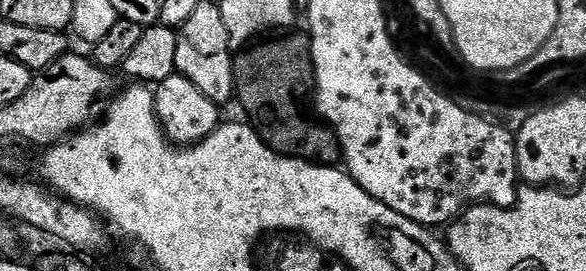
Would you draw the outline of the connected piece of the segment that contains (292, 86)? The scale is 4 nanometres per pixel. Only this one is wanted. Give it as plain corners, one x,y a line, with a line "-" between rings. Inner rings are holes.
296,32
277,36
280,37
277,41
261,40
235,54
232,62
236,84
234,97
237,102
240,100
245,115
249,117
245,118
256,134
275,153
317,165
335,166
341,160
336,133
322,120
310,100
316,87
312,42
303,32

